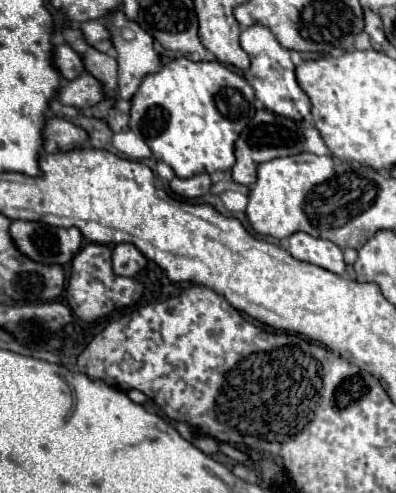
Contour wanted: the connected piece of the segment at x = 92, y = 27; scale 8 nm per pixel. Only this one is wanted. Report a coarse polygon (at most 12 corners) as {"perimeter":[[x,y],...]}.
{"perimeter":[[99,20],[79,24],[85,42],[111,52],[111,36]]}

